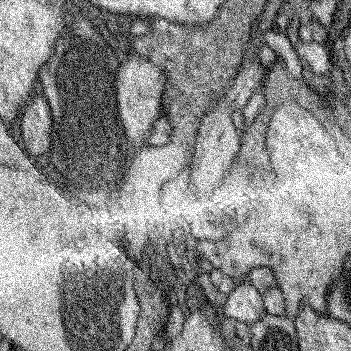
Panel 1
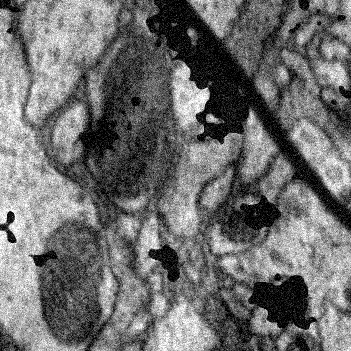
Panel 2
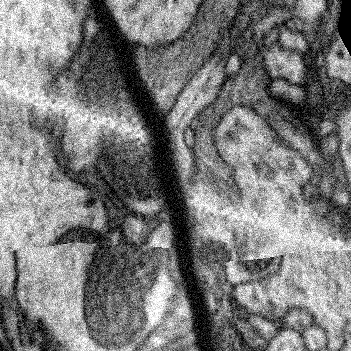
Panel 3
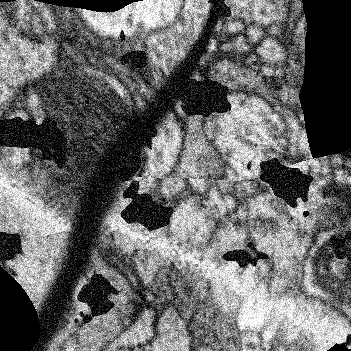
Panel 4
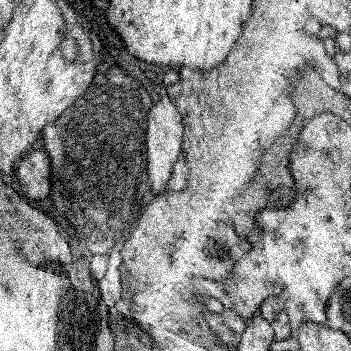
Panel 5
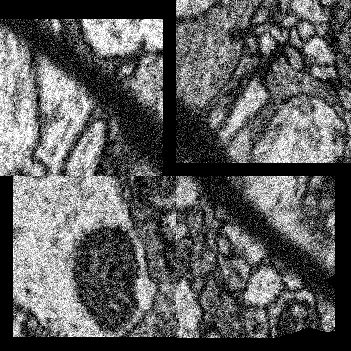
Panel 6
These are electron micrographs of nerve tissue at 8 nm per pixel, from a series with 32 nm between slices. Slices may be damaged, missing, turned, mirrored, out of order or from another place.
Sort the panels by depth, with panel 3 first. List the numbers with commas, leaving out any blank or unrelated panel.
3, 2, 1, 5, 6, 4

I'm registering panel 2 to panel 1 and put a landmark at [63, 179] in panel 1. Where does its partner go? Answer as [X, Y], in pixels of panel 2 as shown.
[100, 185]

